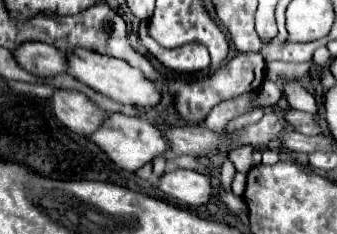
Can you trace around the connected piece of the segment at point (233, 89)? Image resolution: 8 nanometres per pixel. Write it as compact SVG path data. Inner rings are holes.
M256 52L238 54L228 64L224 64L220 70L216 70L212 76L196 80L196 82L182 82L182 96L176 96L176 110L180 112L180 116L186 122L202 122L216 104L220 104L224 100L230 100L230 98L236 98L236 96L252 90L256 66L264 66L264 60L262 60L260 52L258 54Z

